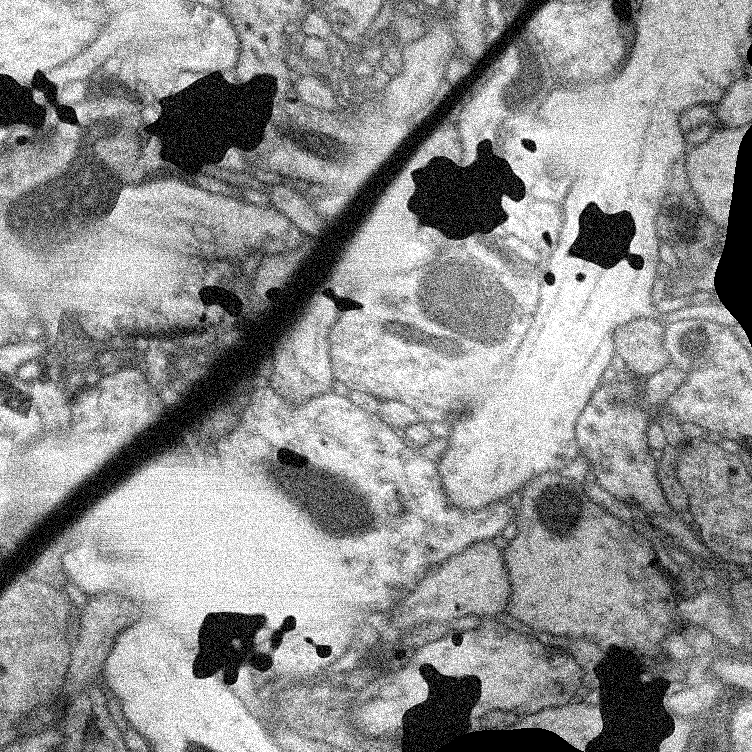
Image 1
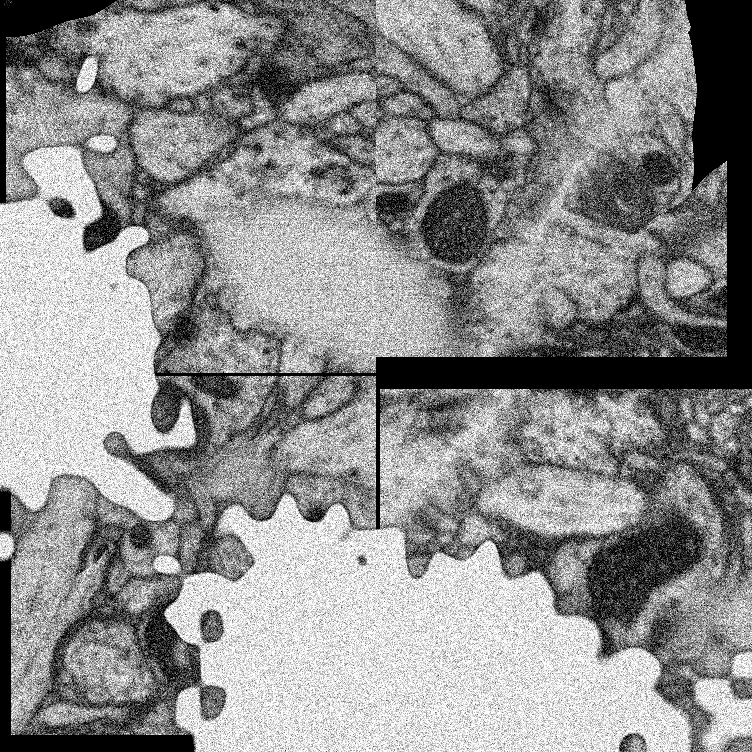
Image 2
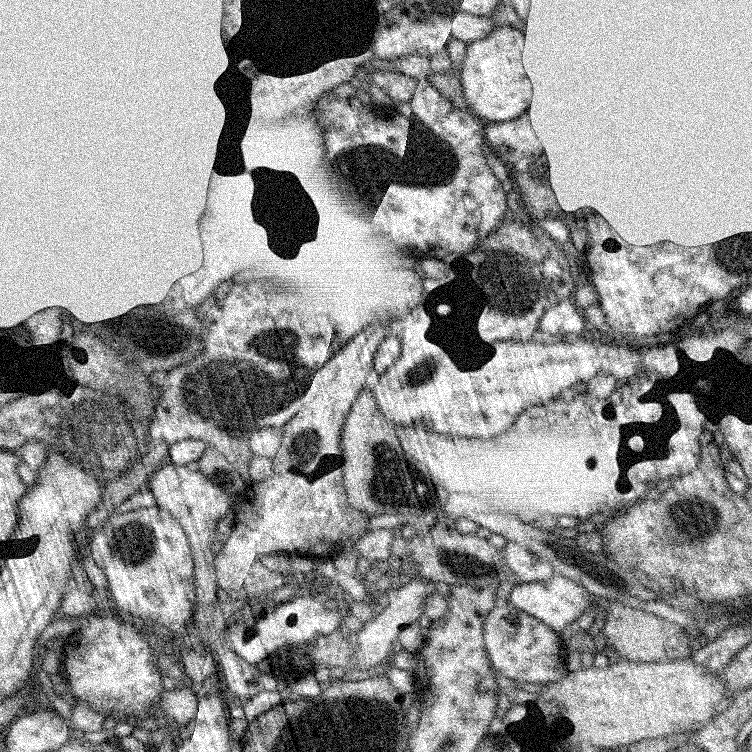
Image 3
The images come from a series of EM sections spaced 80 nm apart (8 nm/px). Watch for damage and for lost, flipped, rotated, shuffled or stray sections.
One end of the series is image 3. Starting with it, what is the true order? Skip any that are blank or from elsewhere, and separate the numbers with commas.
3, 1, 2

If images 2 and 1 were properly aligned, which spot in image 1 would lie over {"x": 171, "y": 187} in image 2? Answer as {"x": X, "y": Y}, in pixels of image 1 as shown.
{"x": 481, "y": 540}

